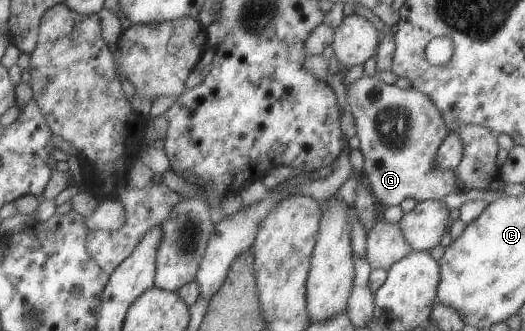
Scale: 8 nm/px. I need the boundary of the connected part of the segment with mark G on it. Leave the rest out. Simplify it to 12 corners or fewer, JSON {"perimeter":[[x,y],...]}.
{"perimeter":[[377,75],[346,85],[377,204],[466,193],[435,153],[426,94]]}

